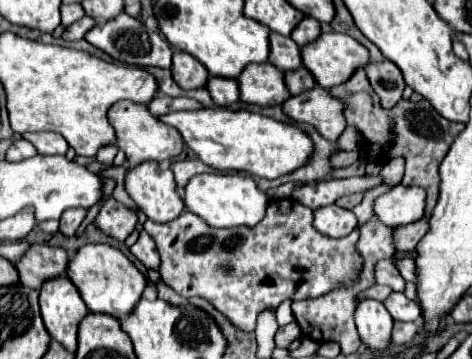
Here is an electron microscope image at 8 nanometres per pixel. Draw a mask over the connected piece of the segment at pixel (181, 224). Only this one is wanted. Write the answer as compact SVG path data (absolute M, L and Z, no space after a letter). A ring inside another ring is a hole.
M281 198L269 202L265 218L253 228L249 226L219 228L219 230L209 228L205 220L197 218L191 212L183 212L181 218L175 218L173 222L165 222L165 224L147 220L143 228L157 244L161 256L159 274L167 286L171 286L177 294L185 298L191 296L207 298L237 328L251 332L255 330L255 320L261 310L277 308L287 298L289 300L317 298L339 284L351 284L355 280L355 274L361 266L361 258L355 258L355 240L359 236L357 228L345 238L329 238L317 232L311 222L313 222L313 212L307 206L299 204L293 198Z

